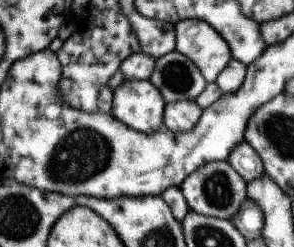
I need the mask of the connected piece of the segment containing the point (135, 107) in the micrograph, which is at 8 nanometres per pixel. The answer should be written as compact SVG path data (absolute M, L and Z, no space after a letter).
M123 80L112 92L111 114L138 132L156 132L163 127L164 100L148 80Z

